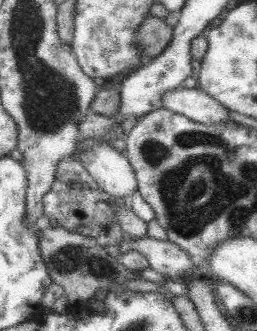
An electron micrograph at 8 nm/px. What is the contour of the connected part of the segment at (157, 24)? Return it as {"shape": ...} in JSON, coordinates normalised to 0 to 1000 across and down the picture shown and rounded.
{"shape":[[[572,48],[525,88],[518,127],[545,145],[572,181],[611,169],[669,112],[669,85],[634,66],[634,54]]]}

